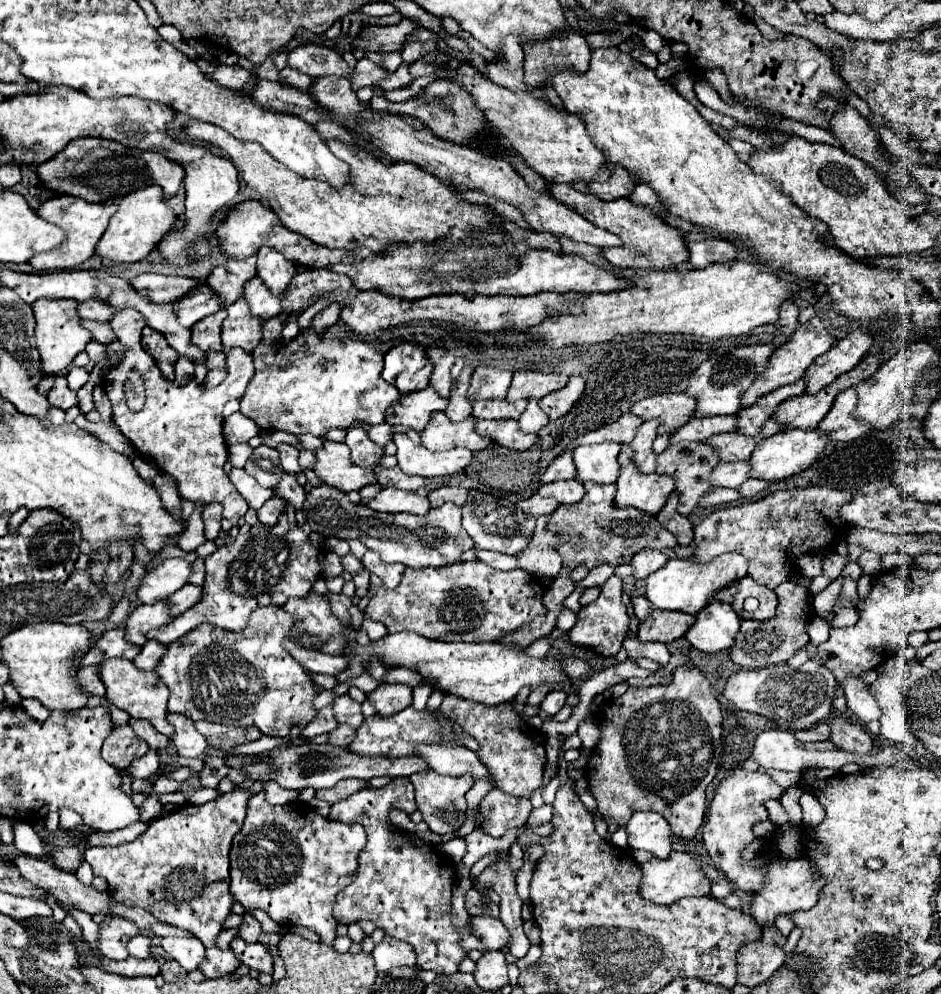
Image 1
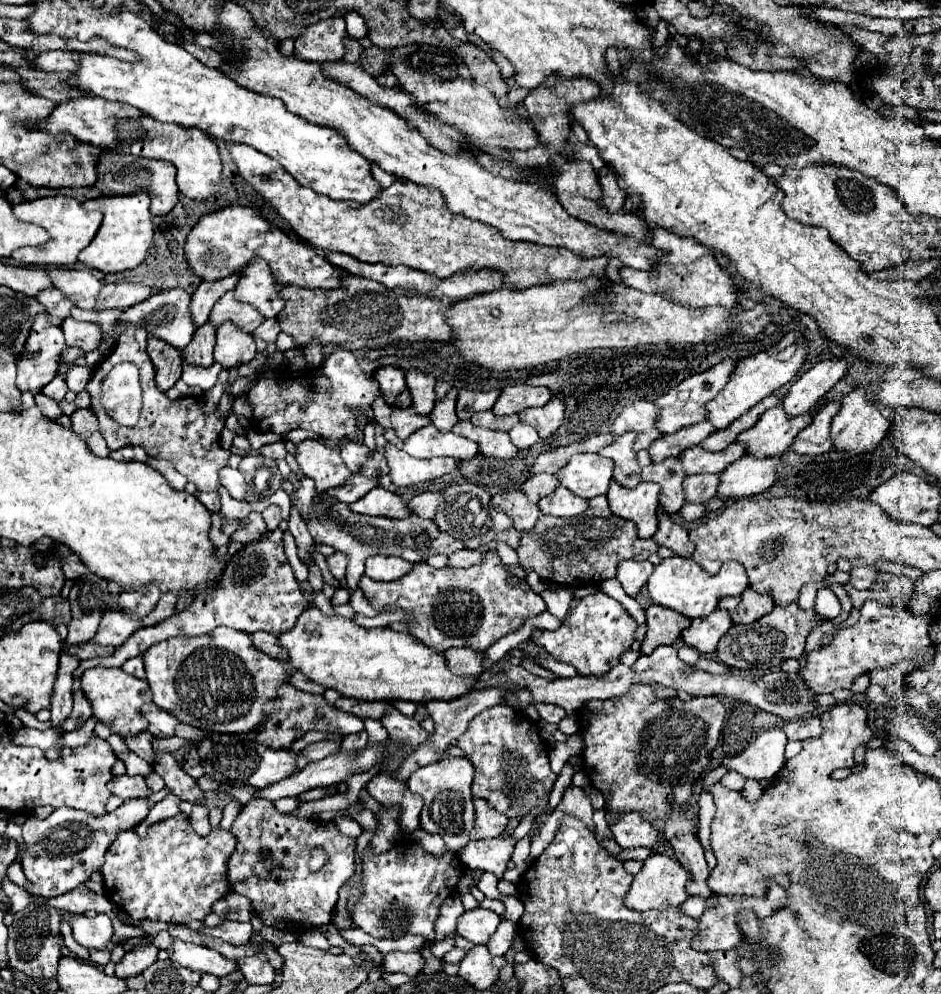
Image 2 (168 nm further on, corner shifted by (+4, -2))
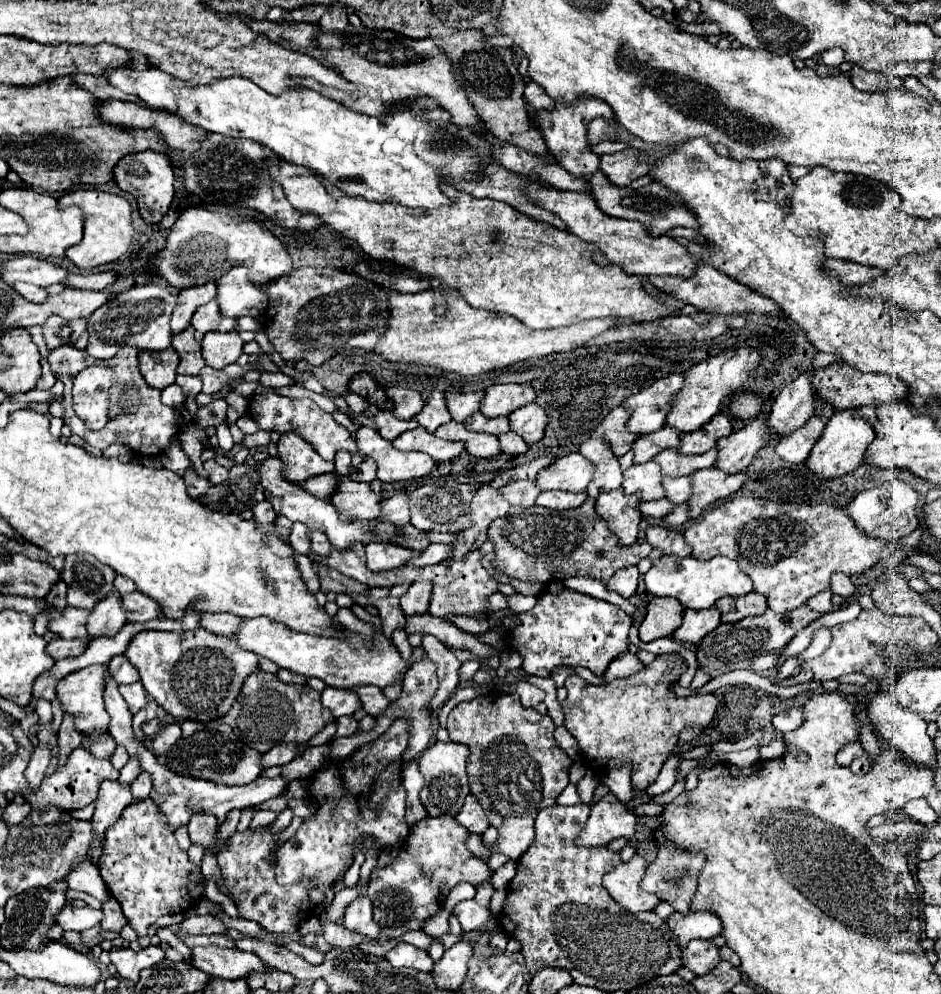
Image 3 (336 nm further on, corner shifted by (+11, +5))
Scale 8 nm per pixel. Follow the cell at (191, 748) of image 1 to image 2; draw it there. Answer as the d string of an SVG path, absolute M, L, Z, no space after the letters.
M147 703L141 711L143 711L143 715L149 721L147 731L153 737L161 737L163 739L163 737L173 737L175 735L175 727L179 725L179 719L175 715L169 715L165 709L157 707L155 703Z

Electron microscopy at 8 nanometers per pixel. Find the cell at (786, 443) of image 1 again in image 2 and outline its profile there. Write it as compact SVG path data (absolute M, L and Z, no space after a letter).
M743 455L737 463L731 463L725 473L721 473L721 483L717 495L721 497L749 497L767 491L777 481L777 467L781 457L757 459L755 455Z

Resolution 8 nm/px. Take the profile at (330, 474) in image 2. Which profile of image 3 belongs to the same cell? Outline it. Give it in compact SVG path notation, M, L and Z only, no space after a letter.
M294 432L280 436L278 458L284 464L282 472L286 480L292 482L302 482L318 474L334 472L334 464L322 460L320 454L316 454L316 450Z

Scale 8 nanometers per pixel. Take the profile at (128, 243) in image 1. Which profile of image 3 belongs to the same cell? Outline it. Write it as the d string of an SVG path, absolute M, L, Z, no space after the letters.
M76 190L70 194L64 194L58 198L60 208L68 206L78 206L82 210L82 220L84 220L84 238L80 244L74 248L66 250L66 258L74 262L78 268L96 268L102 264L116 262L120 256L126 254L134 228L132 228L132 206L126 198L100 192L100 190Z

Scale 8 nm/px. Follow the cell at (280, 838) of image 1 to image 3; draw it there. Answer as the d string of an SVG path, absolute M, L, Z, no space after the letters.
M268 828L258 832L236 832L226 850L218 854L218 868L224 878L224 892L234 896L238 912L246 920L258 922L268 932L296 932L310 916L310 898L306 884L298 882L292 886L280 886L274 878L274 864L268 862L268 854L274 848L278 836L272 836Z

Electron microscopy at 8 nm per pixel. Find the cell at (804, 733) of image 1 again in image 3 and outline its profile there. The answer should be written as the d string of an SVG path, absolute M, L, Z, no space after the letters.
M790 708L790 710L786 710L786 712L780 712L778 716L774 716L772 718L772 726L778 730L778 732L782 732L782 734L786 734L786 732L792 732L792 730L796 730L800 724L802 724L802 708Z

